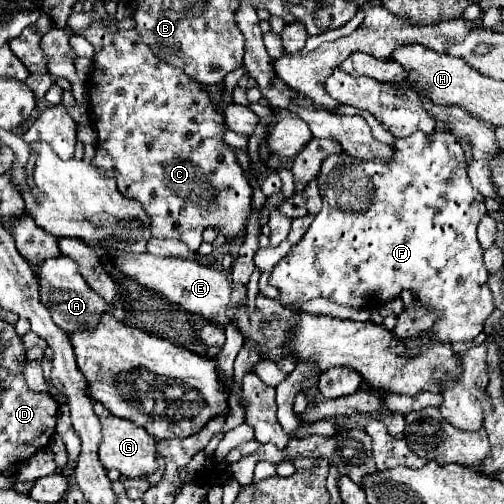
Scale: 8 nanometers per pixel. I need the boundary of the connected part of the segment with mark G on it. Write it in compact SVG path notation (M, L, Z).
M95 403L93 409L103 425L103 439L99 445L101 465L105 469L117 469L125 477L141 477L141 475L153 473L157 469L157 461L155 461L155 443L157 441L155 441L155 437L151 437L143 427L135 425L133 421L111 415L101 403Z

